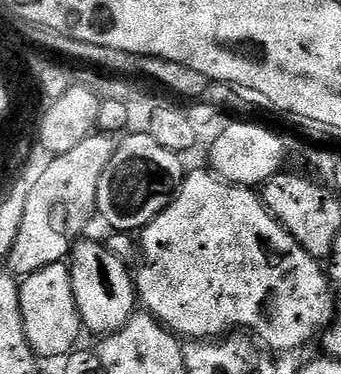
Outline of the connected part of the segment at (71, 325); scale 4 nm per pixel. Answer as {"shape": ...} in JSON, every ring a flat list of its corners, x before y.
{"shape":[[64,263,42,267,19,282,19,292,22,327,36,357,68,357,77,348,76,340,82,334,71,268]]}

